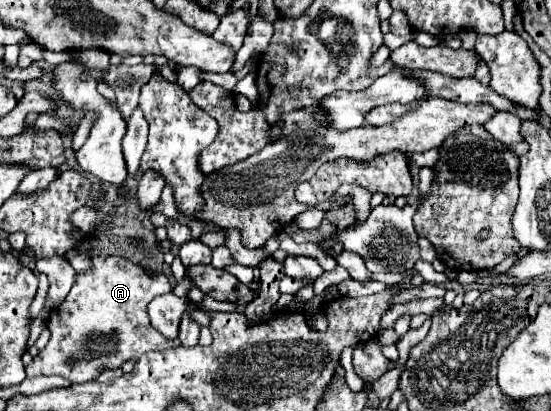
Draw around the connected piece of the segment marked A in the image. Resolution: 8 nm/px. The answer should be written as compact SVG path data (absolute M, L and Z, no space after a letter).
M95 254L91 262L93 270L77 274L77 282L67 298L51 312L51 340L27 366L27 378L59 374L75 384L89 382L107 368L119 368L127 360L137 360L143 352L179 346L179 340L167 340L153 330L147 314L147 304L153 298L171 292L171 284L163 272L147 270L121 256Z

